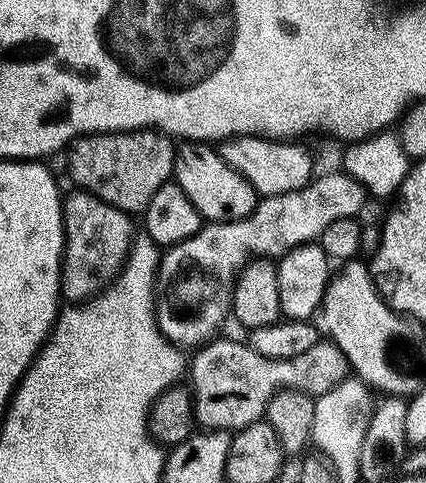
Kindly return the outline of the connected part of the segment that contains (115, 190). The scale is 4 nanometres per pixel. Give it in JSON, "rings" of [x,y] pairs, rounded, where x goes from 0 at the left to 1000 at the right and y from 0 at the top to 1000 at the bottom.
{"rings":[[[310,267],[305,275],[204,275],[183,284],[160,302],[162,327],[160,373],[174,375],[183,393],[242,412],[242,420],[261,420],[261,429],[279,429],[305,445],[338,443],[354,420],[357,406],[406,364],[406,319],[411,300],[390,277],[366,267]]]}

